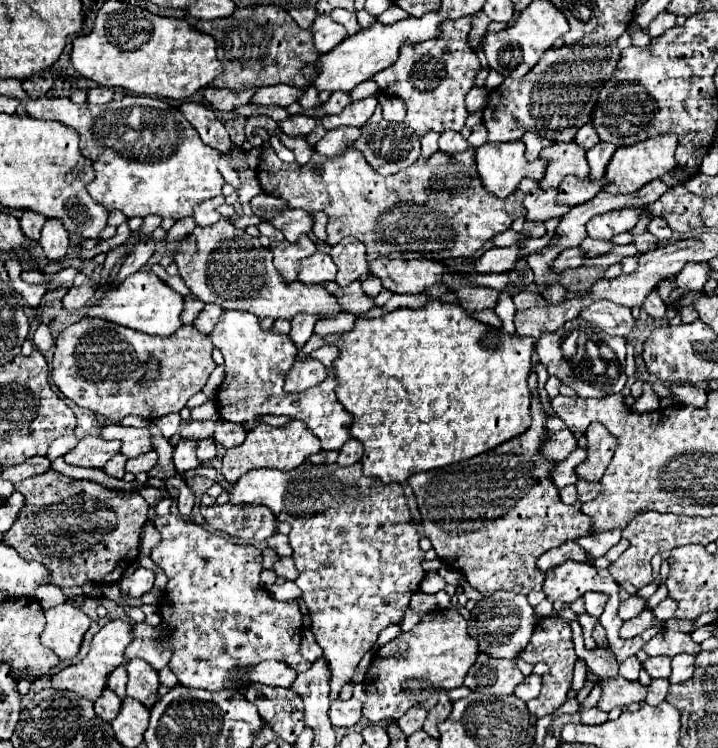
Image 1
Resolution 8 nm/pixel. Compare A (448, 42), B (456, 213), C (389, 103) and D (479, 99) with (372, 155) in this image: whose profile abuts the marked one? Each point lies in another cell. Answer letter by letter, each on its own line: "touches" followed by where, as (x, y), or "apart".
A: touches (411, 128)
B: touches (373, 166)
C: touches (392, 122)
D: apart

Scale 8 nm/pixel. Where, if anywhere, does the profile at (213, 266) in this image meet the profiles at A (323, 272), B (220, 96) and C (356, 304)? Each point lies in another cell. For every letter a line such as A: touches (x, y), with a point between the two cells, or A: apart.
A: touches (309, 285)
B: apart
C: touches (333, 295)

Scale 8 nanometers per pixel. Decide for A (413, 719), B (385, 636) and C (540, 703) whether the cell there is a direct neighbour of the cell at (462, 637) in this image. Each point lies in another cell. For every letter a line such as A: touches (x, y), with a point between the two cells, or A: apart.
A: touches (413, 707)
B: touches (388, 641)
C: apart

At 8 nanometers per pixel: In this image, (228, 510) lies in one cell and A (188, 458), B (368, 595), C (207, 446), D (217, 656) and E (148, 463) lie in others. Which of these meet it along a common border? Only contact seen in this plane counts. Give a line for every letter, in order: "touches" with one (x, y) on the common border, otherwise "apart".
A: apart
B: touches (256, 504)
C: apart
D: touches (225, 535)
E: apart

